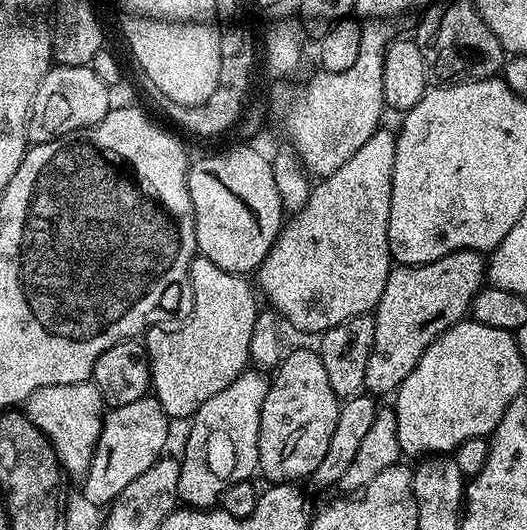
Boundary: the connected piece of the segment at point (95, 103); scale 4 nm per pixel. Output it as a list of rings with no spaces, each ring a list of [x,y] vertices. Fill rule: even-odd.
[[[53,65],[42,76],[42,84],[38,84],[38,92],[34,92],[32,111],[28,113],[28,141],[35,144],[38,142],[53,142],[55,138],[61,138],[72,134],[75,130],[97,126],[102,119],[113,109],[114,101],[110,95],[110,88],[102,80],[98,80],[91,66],[62,66]]]

